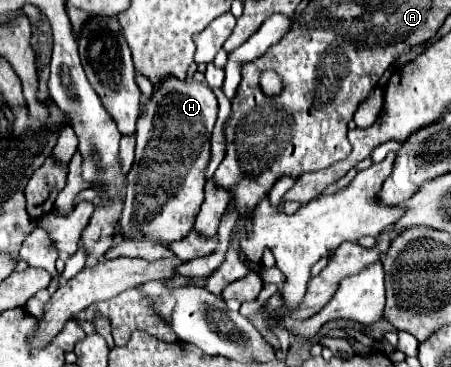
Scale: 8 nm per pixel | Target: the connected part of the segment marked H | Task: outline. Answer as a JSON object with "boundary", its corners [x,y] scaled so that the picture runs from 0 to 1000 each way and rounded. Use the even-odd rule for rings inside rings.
{"boundary":[[[373,210],[373,221],[355,221],[341,232],[341,253],[328,275],[315,281],[315,313],[306,319],[302,346],[302,433],[293,460],[279,477],[279,537],[275,575],[266,591],[271,635],[279,646],[333,646],[350,662],[377,662],[408,646],[443,575],[452,548],[452,466],[461,455],[461,373],[470,368],[470,346],[479,335],[483,281],[470,243],[457,226],[439,221],[390,221],[390,210]]]}

